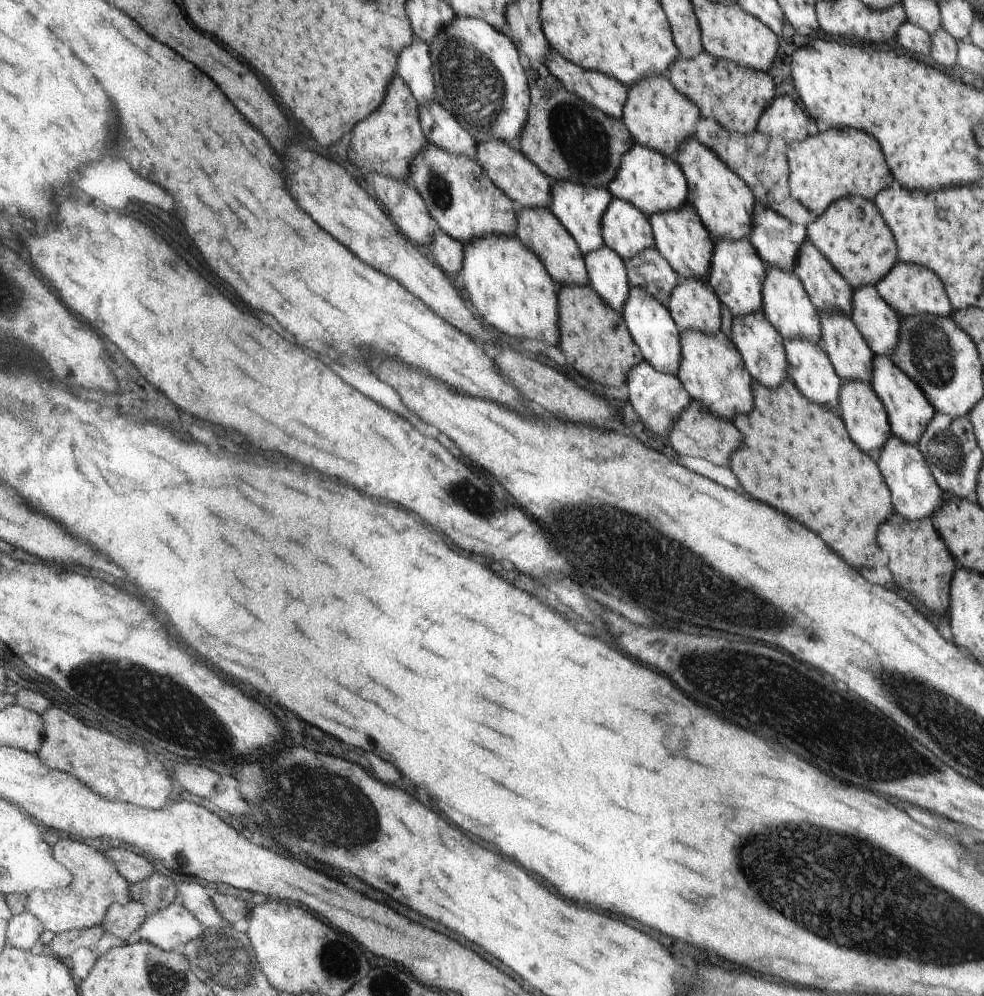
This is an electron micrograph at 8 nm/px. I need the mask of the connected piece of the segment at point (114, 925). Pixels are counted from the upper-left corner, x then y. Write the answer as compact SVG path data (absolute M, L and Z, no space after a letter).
M130 900L126 905L117 903L108 910L102 927L124 943L132 932L142 926L148 915L148 910L141 902Z

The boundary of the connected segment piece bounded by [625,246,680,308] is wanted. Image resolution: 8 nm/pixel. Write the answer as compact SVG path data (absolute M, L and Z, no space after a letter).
M656 246L627 258L625 263L629 267L629 281L635 287L644 287L668 308L672 289L679 283L680 276Z

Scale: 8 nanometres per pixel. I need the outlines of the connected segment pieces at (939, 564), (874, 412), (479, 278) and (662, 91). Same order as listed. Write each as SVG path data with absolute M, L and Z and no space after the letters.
M892 514L890 520L882 522L882 530L878 530L878 542L882 542L882 550L890 550L888 568L896 584L902 582L902 586L908 592L914 592L924 606L942 614L950 602L951 580L954 571L958 568L946 546L945 539L933 525L933 519L924 517L911 521L904 520L902 515Z
M864 381L844 382L837 406L841 418L846 420L846 426L850 426L850 434L854 434L854 442L858 442L858 446L862 446L862 450L874 452L877 455L889 438L893 436L888 411L871 383Z
M492 233L470 241L459 270L468 298L477 306L486 325L520 338L560 342L558 298L554 282L544 263L517 235Z
M652 73L649 77L641 78L636 85L629 87L628 100L625 102L624 114L621 116L636 143L672 158L682 141L694 137L697 120L701 117L701 110L697 104L678 91L666 73Z

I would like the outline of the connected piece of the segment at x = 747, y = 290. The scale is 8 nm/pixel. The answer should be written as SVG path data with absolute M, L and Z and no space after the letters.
M747 238L718 239L717 248L714 249L714 270L709 270L707 281L722 299L722 304L726 304L734 317L749 315L758 311L764 313L761 306L764 304L764 280L767 269L766 262L760 257L757 249Z

